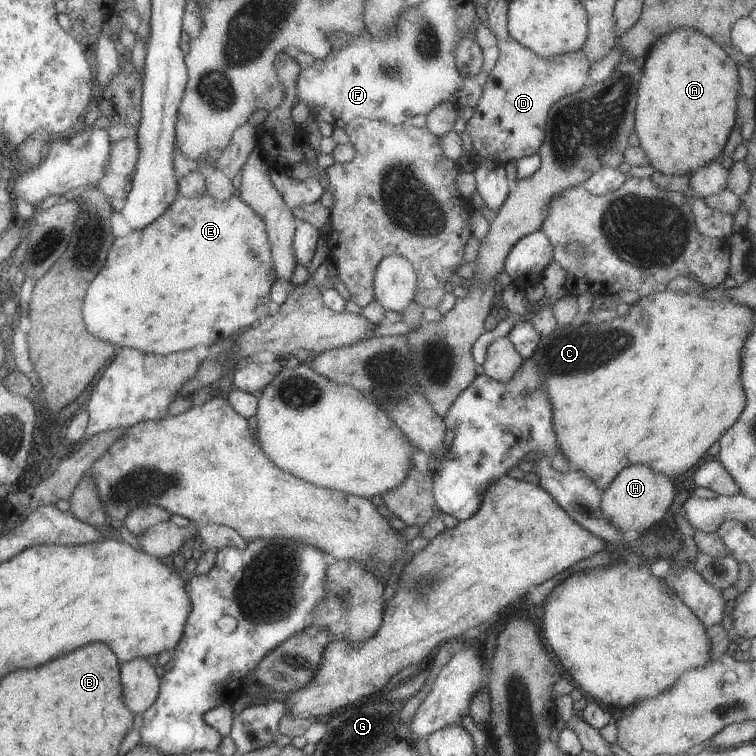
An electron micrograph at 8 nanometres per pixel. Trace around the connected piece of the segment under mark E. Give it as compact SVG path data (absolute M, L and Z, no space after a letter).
M209 193L201 194L195 198L185 198L177 195L175 200L167 207L167 210L158 216L152 223L147 224L139 230L132 230L123 237L114 238L113 244L107 253L107 258L95 278L88 284L84 294L82 308L83 324L91 336L95 336L101 342L108 342L115 348L129 347L139 352L168 355L191 350L194 346L211 346L219 340L225 340L227 336L237 332L239 328L245 329L253 324L257 324L267 314L267 305L269 304L269 288L275 282L276 272L273 266L273 260L270 252L269 239L261 217L256 215L251 208L240 197L231 195L229 200L219 202Z

